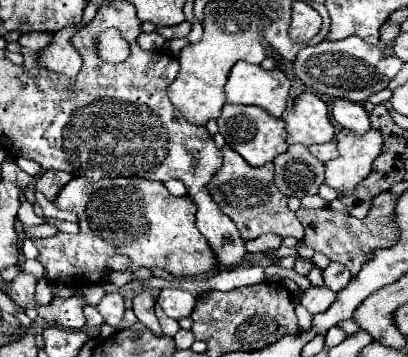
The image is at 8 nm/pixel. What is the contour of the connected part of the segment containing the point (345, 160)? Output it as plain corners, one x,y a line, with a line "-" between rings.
342,129
336,135
336,145
340,157
326,163
326,183
338,191
348,191
370,173
372,161
382,151
382,133
370,129
364,135
356,135
350,129

